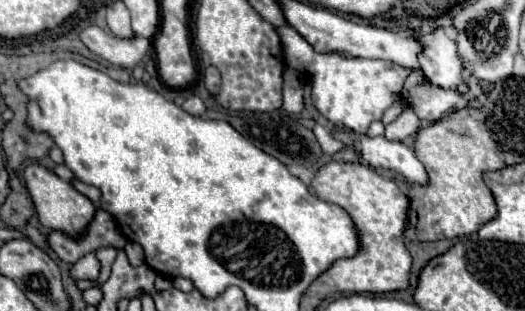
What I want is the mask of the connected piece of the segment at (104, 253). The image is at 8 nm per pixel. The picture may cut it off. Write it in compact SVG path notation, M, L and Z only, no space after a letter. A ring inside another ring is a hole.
M99 248L99 250L95 252L95 256L101 258L101 272L99 272L99 278L95 280L97 286L101 286L101 284L109 278L109 274L111 274L111 264L113 264L113 260L115 260L115 254L117 254L115 248Z

